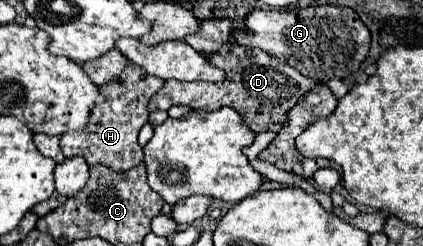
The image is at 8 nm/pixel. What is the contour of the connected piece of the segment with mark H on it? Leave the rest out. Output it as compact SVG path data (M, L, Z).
M138 65L126 67L114 83L100 87L98 103L90 115L90 123L82 131L68 131L60 139L64 157L84 157L90 167L106 165L112 171L130 171L144 161L142 147L138 145L138 131L148 121L146 103L164 85L160 77L146 73Z

